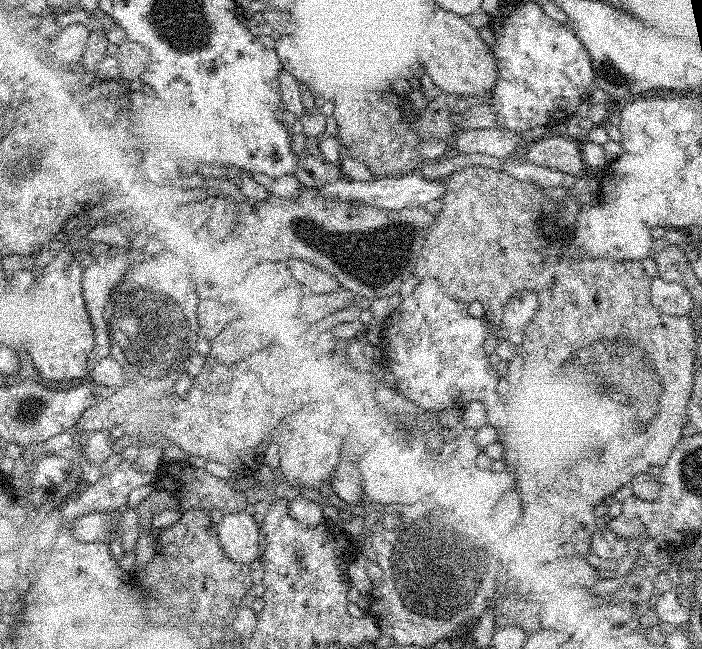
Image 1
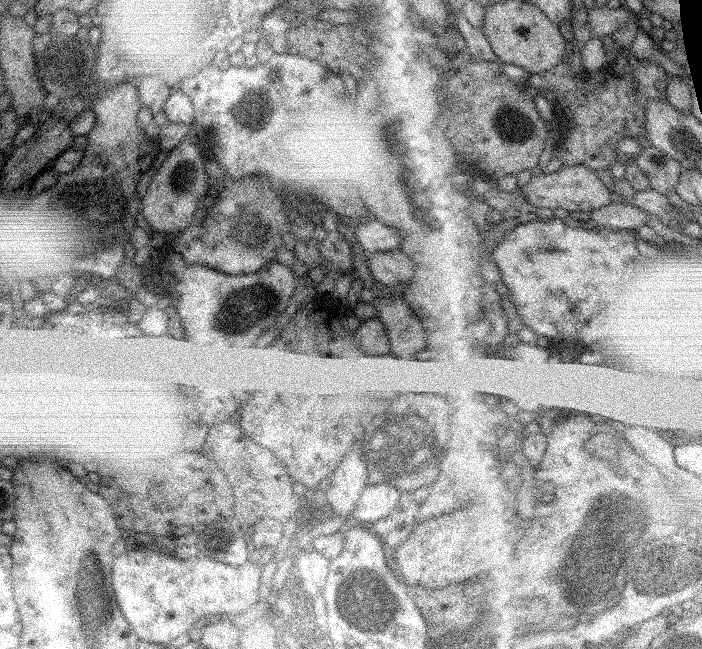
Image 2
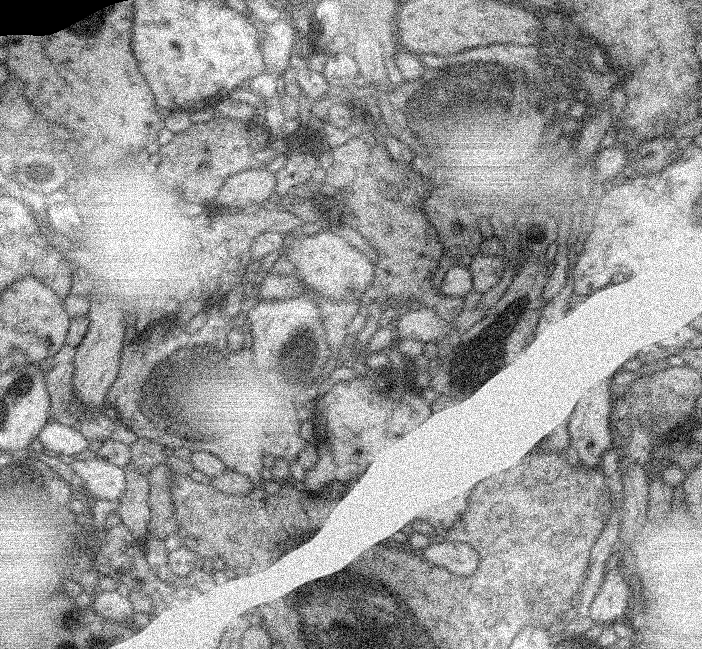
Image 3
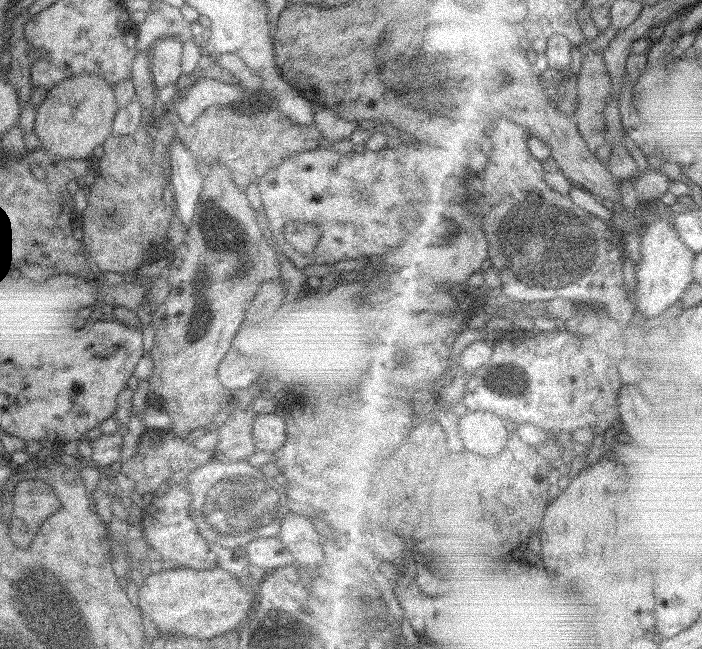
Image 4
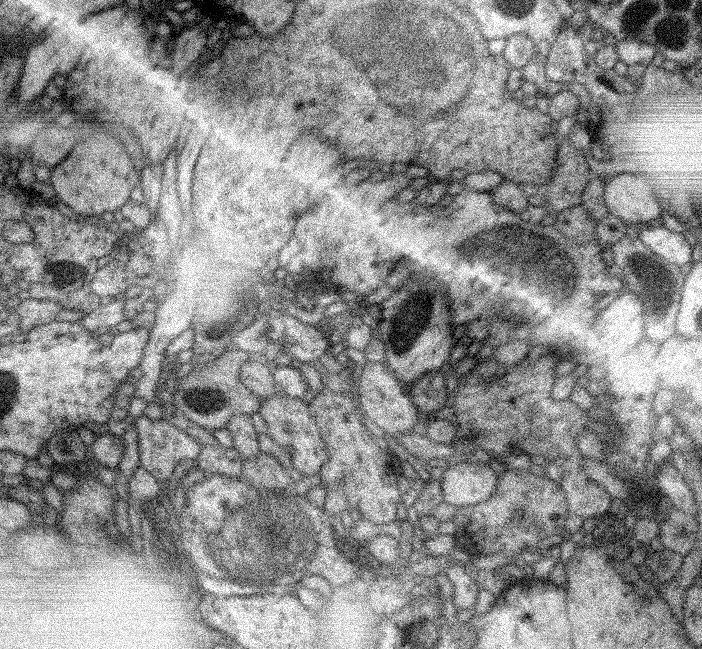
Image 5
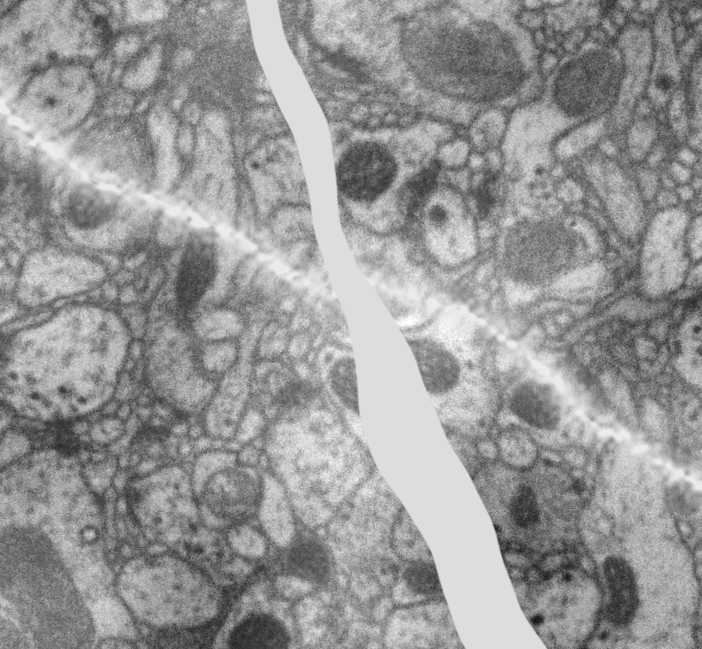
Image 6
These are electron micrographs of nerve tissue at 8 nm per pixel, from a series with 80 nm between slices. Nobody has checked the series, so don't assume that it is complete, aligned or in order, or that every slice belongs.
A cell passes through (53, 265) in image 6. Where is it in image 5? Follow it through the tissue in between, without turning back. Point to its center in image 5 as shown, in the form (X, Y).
(36, 312)

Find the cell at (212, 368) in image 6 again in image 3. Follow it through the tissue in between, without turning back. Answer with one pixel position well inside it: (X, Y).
(488, 271)

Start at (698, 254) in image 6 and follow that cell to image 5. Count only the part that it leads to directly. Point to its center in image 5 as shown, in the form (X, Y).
(668, 244)

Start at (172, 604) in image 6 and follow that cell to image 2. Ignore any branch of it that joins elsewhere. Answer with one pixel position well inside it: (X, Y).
(464, 545)

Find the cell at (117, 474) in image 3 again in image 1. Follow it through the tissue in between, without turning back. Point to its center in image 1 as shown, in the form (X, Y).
(540, 644)

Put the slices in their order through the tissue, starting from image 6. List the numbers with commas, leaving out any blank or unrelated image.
6, 2, 4, 1, 3, 5

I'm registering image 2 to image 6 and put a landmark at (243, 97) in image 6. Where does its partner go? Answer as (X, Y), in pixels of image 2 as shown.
(341, 17)

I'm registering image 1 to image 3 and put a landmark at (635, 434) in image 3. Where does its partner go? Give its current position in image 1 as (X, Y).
(407, 153)

